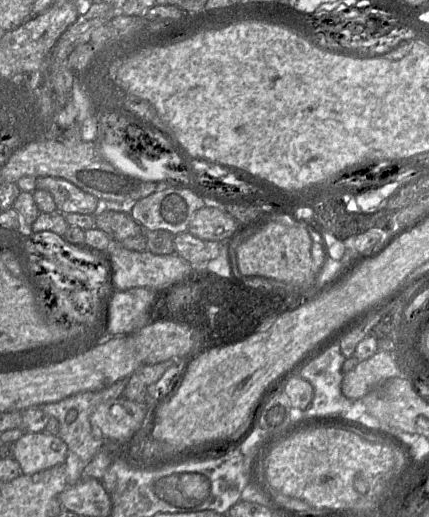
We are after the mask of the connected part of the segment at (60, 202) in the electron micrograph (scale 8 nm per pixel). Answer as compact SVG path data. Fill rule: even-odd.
M37 177L35 189L45 190L53 197L57 211L68 214L94 214L98 198L73 183L56 177Z

